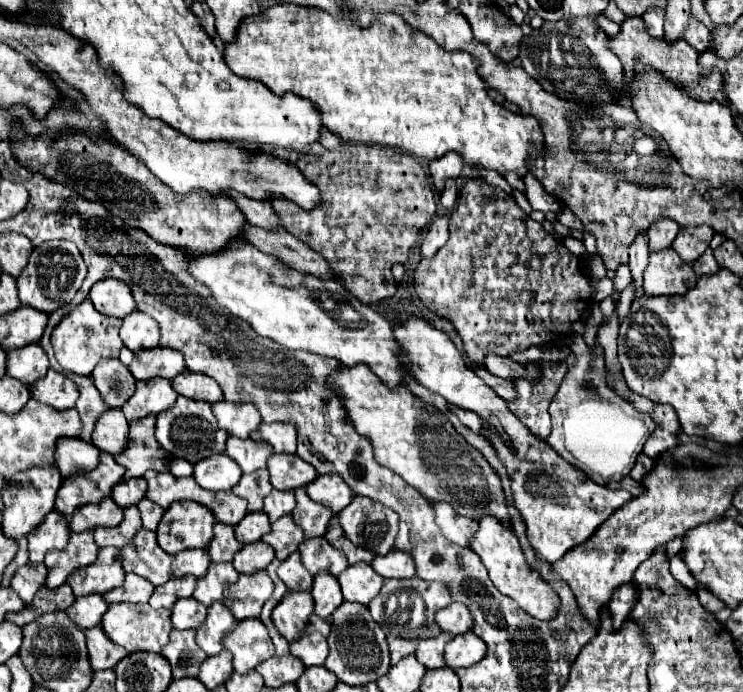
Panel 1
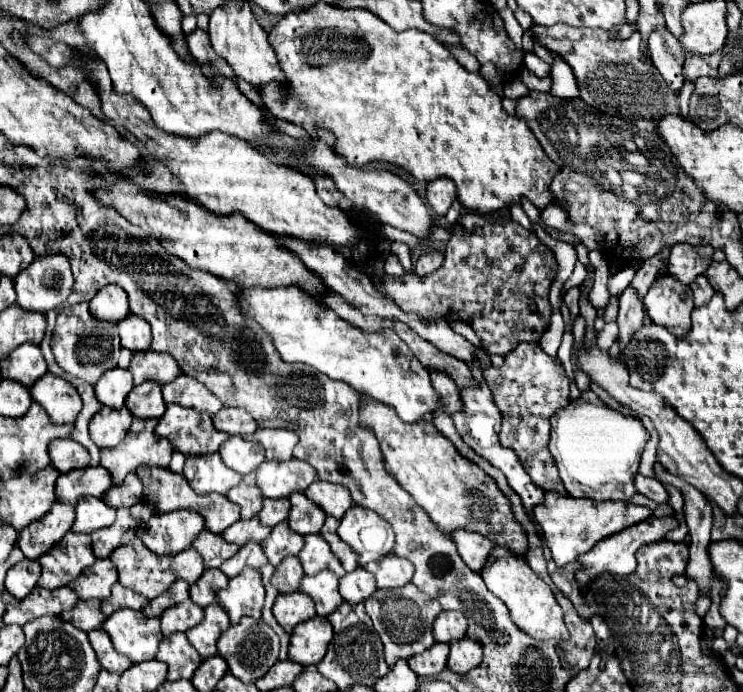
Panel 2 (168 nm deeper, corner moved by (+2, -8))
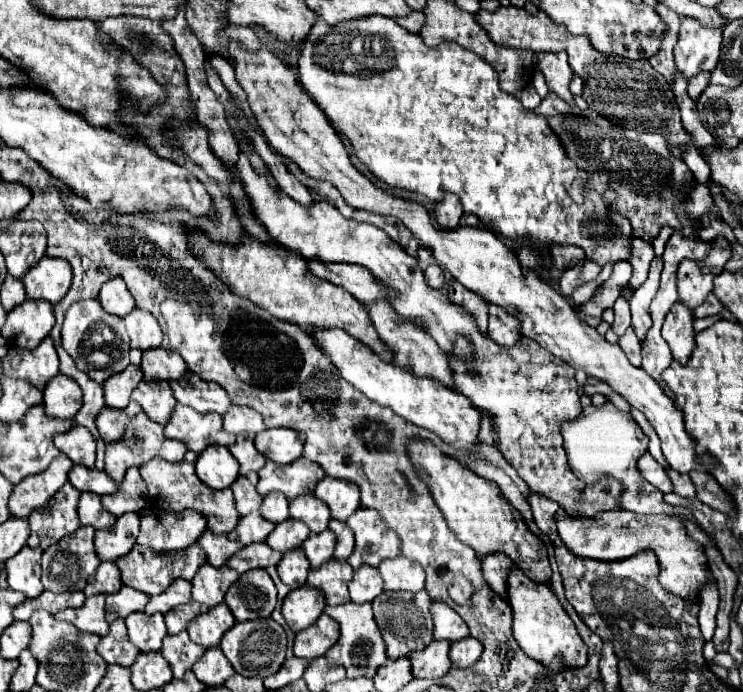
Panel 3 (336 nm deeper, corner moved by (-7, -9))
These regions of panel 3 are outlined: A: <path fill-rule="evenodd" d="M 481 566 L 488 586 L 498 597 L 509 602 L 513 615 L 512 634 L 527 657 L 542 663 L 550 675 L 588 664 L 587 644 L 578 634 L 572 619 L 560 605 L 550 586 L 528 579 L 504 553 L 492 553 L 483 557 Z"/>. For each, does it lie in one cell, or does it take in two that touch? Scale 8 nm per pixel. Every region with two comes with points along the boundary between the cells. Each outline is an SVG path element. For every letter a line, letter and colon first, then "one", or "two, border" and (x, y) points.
A: two, border (515, 566), (506, 577), (509, 601)

